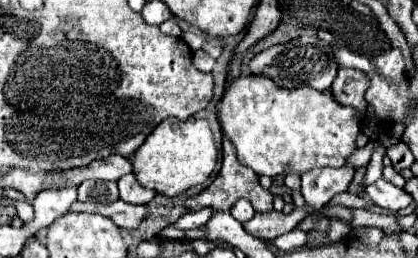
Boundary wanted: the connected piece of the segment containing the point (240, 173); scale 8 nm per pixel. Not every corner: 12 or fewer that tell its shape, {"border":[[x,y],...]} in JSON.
{"border":[[223,135],[223,165],[189,211],[211,205],[229,211],[239,199],[255,211],[273,211],[273,193],[237,161]]}

